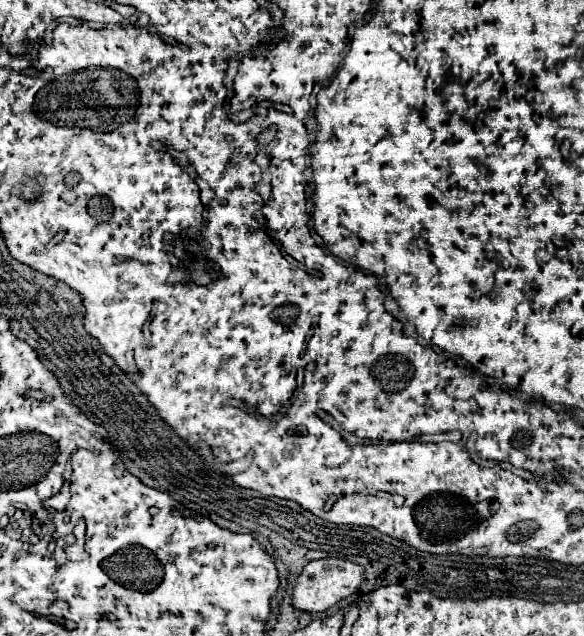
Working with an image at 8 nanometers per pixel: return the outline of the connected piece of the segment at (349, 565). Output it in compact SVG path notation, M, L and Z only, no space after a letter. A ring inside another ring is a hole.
M322 558L322 560L308 562L294 586L294 606L306 612L324 612L334 604L338 604L340 600L356 594L362 580L364 580L364 566L354 564L350 560Z

